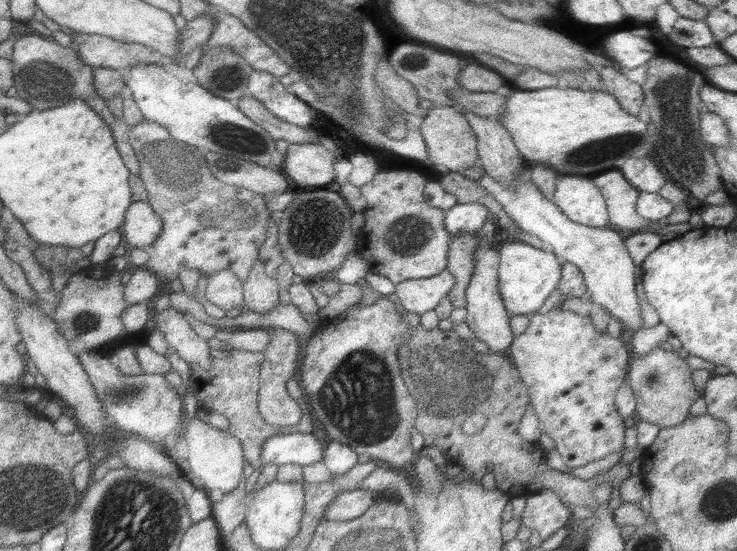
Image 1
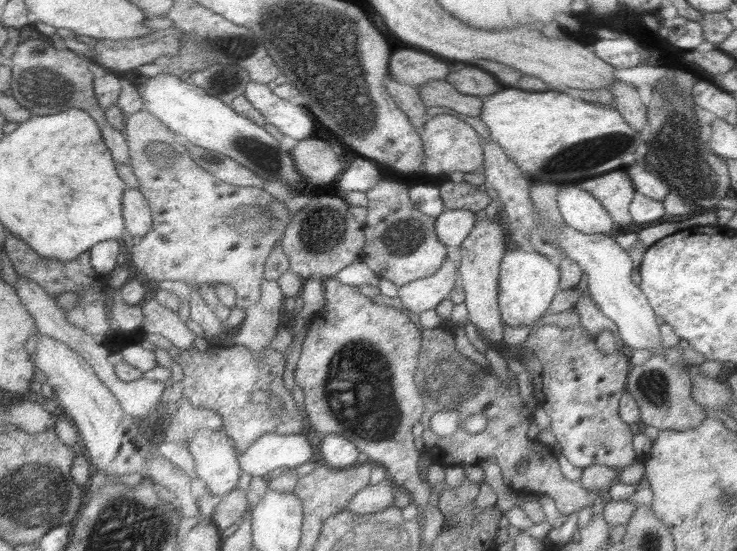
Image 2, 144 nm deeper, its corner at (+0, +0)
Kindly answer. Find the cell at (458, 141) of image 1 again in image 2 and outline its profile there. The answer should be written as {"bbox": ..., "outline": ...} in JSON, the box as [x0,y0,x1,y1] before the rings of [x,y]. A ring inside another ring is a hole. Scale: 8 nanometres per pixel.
{"bbox":[421,114,483,180],"outline":[[[447,114],[433,116],[427,120],[427,124],[421,132],[421,142],[423,142],[425,156],[435,160],[441,166],[441,174],[459,170],[467,178],[473,178],[473,180],[479,178],[479,172],[483,166],[483,146],[481,146],[483,142],[469,124],[465,124],[453,116],[447,116]]]}

